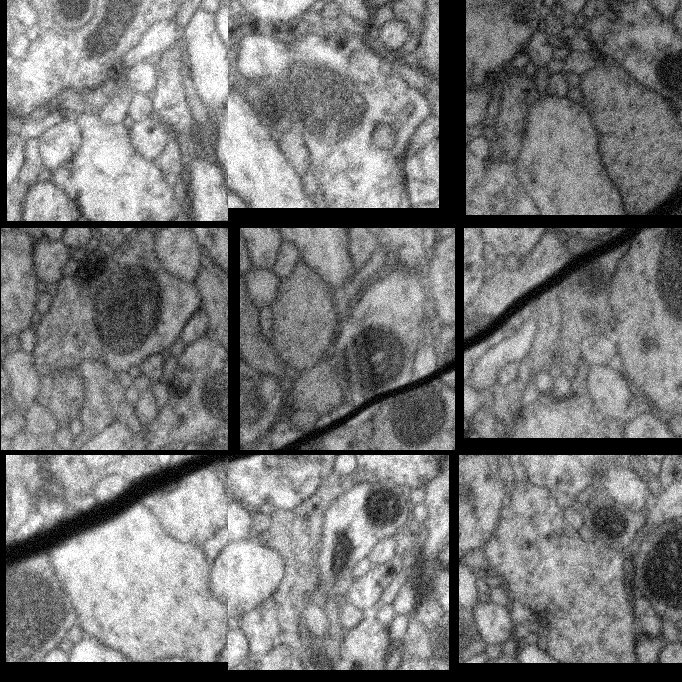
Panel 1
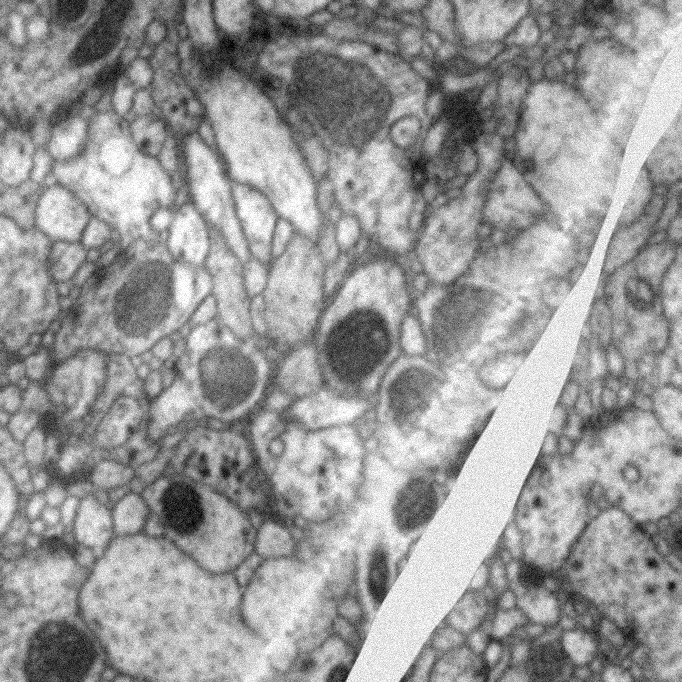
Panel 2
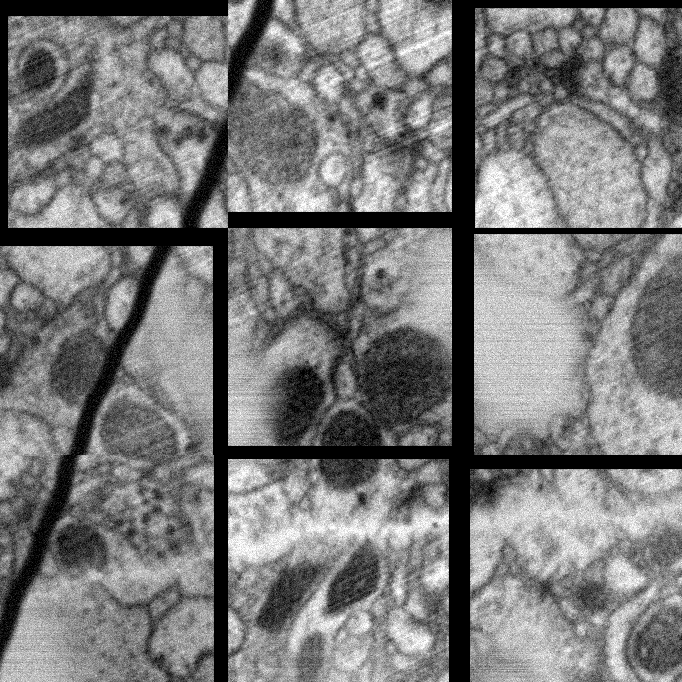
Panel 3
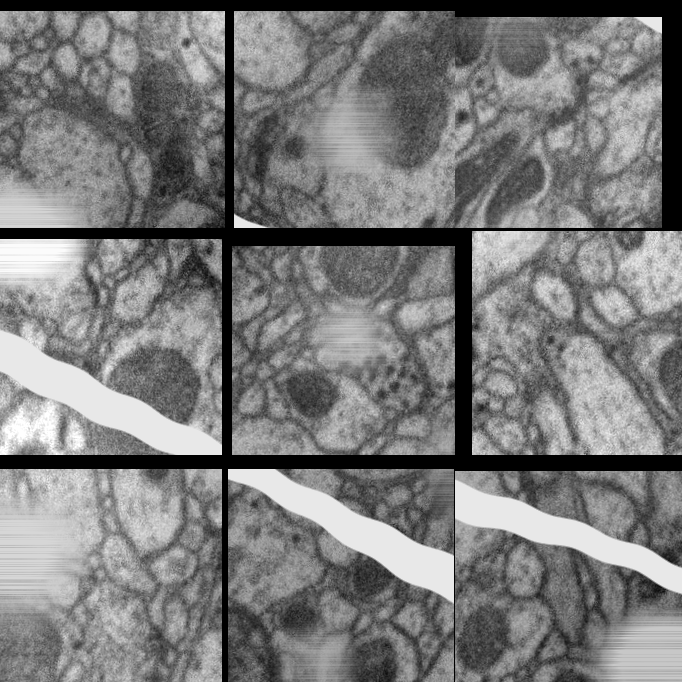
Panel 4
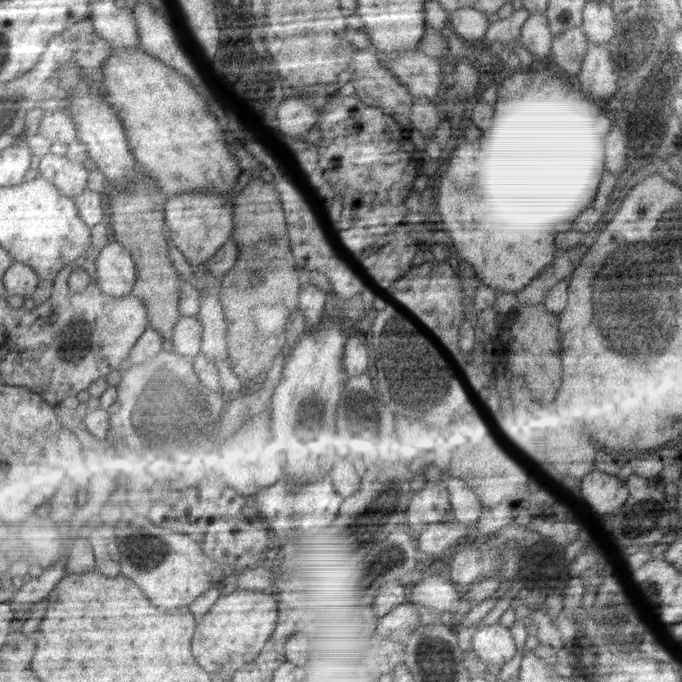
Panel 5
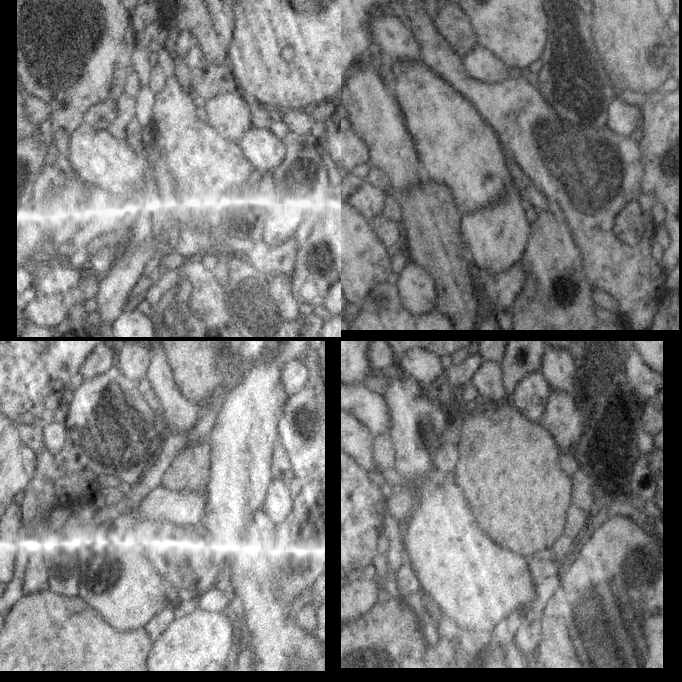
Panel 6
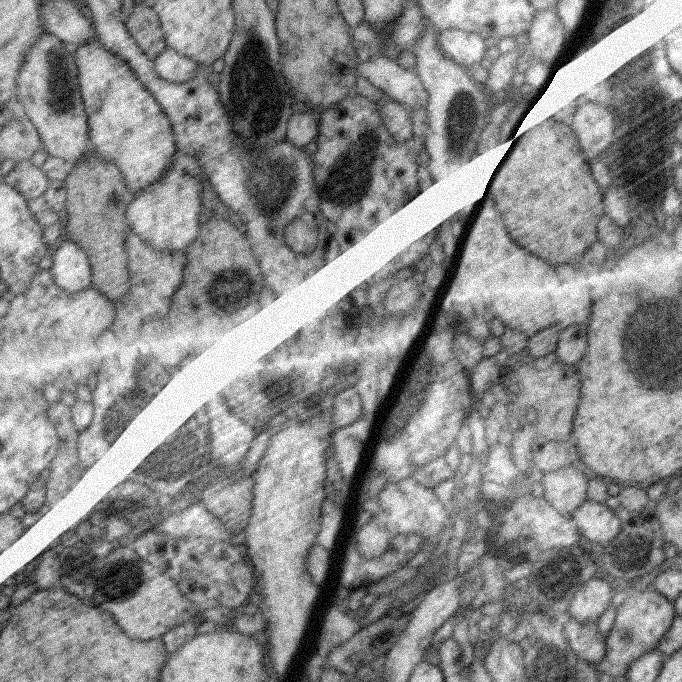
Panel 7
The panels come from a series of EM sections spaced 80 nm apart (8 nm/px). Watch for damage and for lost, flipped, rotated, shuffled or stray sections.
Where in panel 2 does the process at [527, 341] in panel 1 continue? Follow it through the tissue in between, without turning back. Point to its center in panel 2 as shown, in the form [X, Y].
[504, 371]

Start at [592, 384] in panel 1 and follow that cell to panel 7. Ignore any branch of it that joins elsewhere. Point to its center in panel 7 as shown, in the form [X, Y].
[566, 491]

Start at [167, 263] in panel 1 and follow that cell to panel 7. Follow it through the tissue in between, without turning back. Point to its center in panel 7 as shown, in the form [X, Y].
[74, 272]

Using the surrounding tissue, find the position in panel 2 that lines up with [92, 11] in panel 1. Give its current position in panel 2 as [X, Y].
[92, 8]

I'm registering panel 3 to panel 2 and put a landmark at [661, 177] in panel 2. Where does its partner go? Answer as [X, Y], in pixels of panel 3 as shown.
[586, 244]

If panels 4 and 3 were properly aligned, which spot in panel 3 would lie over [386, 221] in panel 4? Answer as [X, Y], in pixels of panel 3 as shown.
[655, 447]

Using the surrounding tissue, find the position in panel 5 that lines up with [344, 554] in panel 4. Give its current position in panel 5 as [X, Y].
[608, 498]

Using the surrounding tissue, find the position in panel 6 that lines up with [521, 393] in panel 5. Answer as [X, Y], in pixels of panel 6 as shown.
[189, 50]

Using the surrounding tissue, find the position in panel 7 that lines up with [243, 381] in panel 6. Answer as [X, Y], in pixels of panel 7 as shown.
[298, 406]

